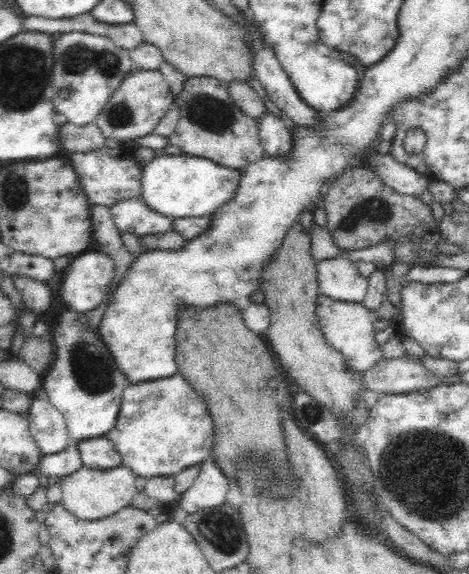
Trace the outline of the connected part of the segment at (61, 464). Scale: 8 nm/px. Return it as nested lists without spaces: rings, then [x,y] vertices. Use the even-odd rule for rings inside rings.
[[[69,440],[67,447],[59,453],[42,456],[38,463],[39,473],[45,477],[62,478],[71,475],[75,470],[81,469],[83,462],[77,448],[77,441]]]

